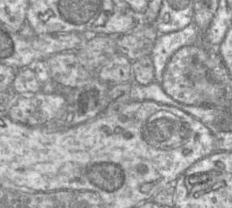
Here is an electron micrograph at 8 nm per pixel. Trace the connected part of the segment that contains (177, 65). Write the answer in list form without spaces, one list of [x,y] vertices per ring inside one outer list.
[[[196,45],[184,46],[177,50],[165,67],[161,86],[171,98],[180,103],[202,106],[203,99],[189,78],[190,65],[196,53]]]

